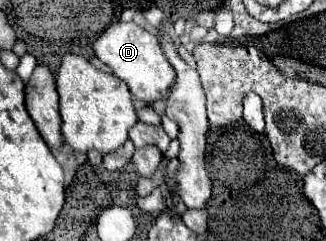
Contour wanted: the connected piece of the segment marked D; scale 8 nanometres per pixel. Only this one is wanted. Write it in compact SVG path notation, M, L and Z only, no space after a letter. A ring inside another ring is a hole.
M135 22L111 24L103 32L103 36L99 36L93 42L93 52L101 62L105 62L111 68L111 72L119 80L127 82L127 86L131 88L131 94L145 104L153 104L155 100L163 100L173 84L173 78L175 78L173 68L165 60L157 38L153 34L149 34L147 30L143 30L141 26L137 26Z

